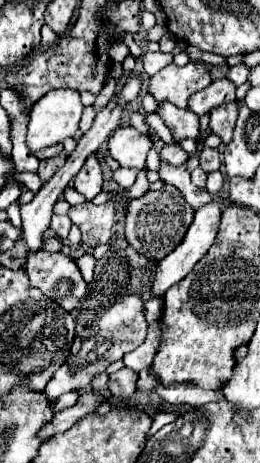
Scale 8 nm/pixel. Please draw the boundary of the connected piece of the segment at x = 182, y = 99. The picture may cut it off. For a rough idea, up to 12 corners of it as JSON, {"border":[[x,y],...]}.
{"border":[[204,62],[170,64],[150,78],[158,104],[188,108],[212,82]]}

